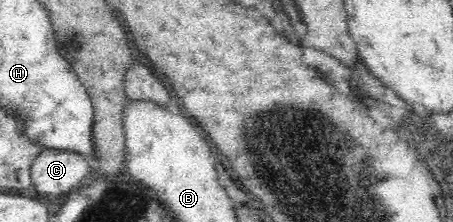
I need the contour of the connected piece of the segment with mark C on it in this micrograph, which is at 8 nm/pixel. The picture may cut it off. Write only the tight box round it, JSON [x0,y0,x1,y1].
[30,148,88,199]

